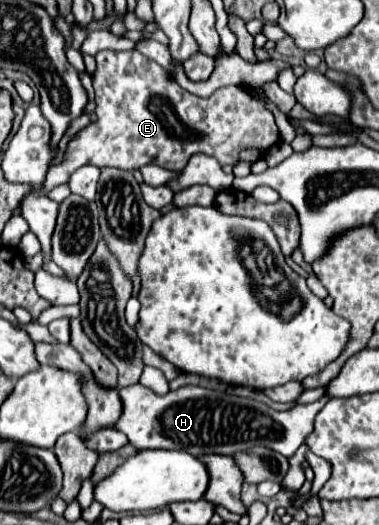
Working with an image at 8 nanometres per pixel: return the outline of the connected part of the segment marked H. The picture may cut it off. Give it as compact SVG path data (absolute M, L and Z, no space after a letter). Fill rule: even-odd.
M134 384L128 388L118 388L118 396L122 398L122 414L114 428L126 434L136 450L172 448L190 452L194 456L230 456L252 446L266 446L286 458L290 458L304 444L306 434L314 430L316 414L330 400L322 396L312 404L298 404L292 410L278 412L262 402L228 396L226 392L214 392L200 386L182 386L176 392L158 396L152 390L146 390L142 384Z

